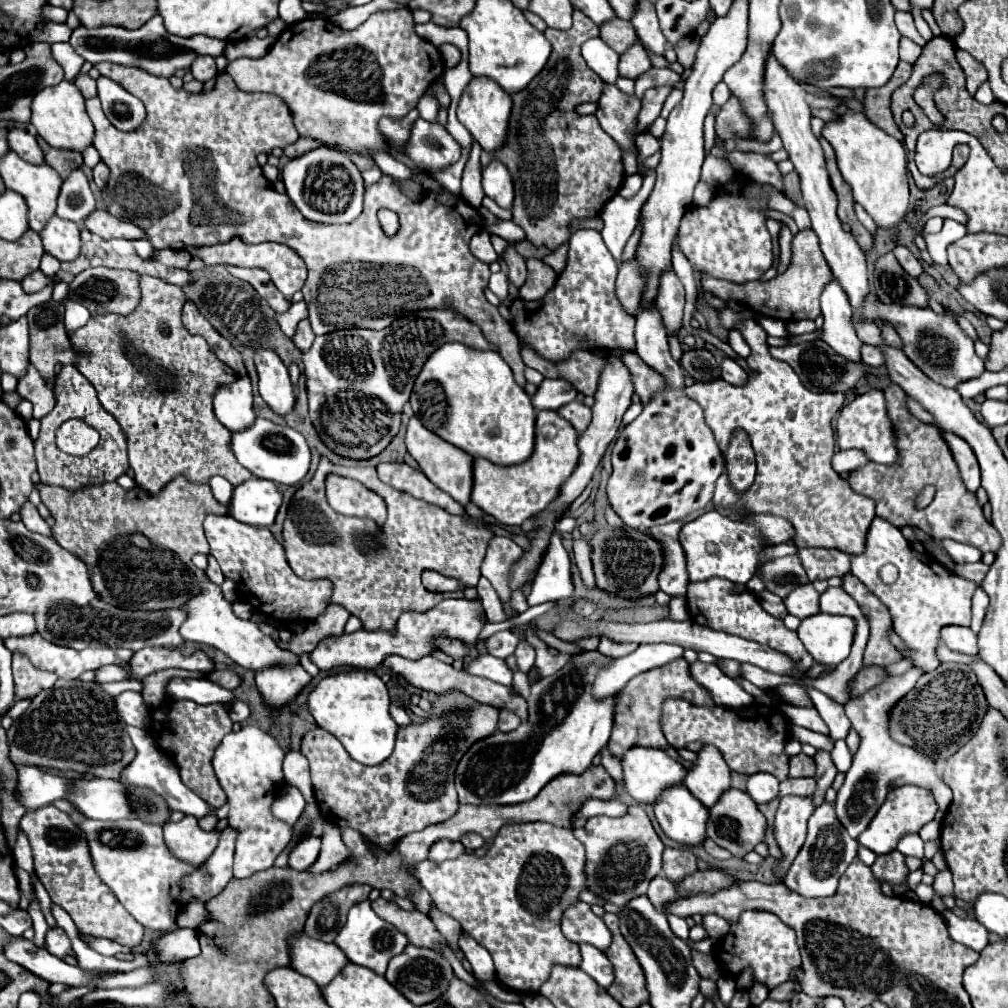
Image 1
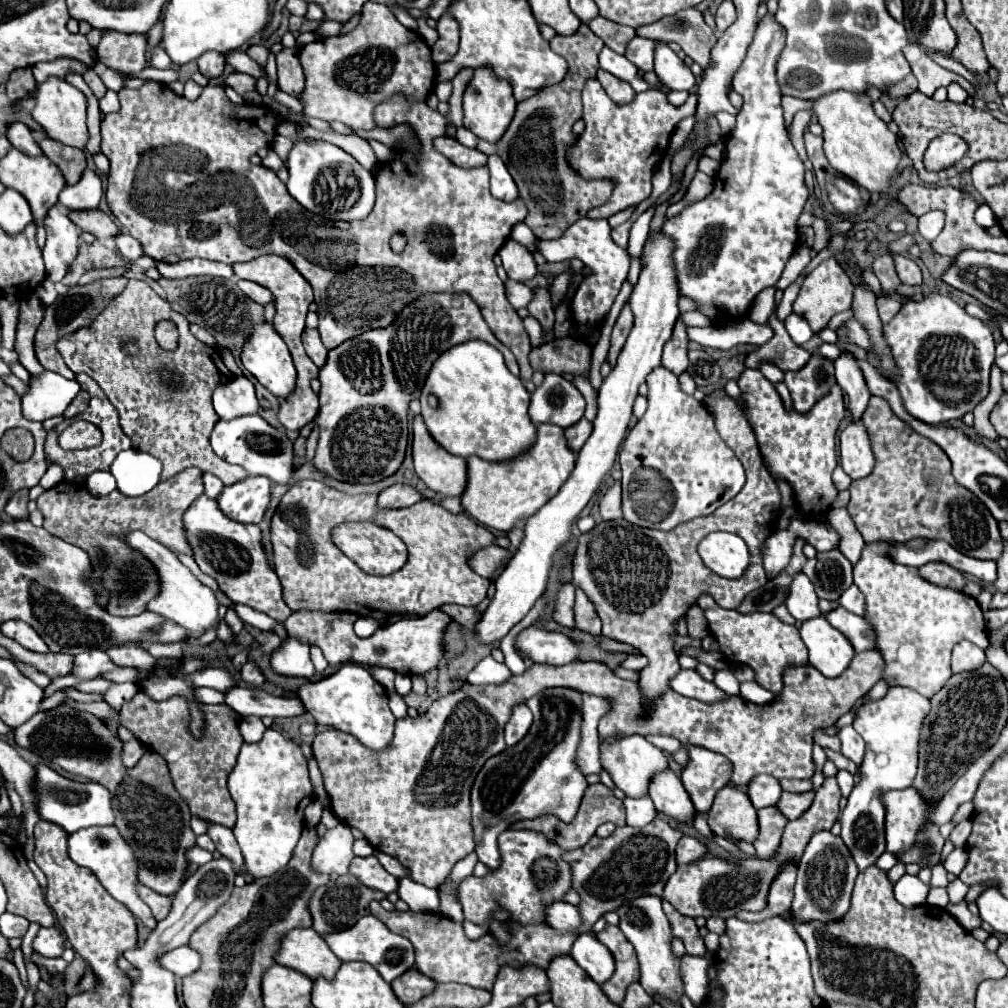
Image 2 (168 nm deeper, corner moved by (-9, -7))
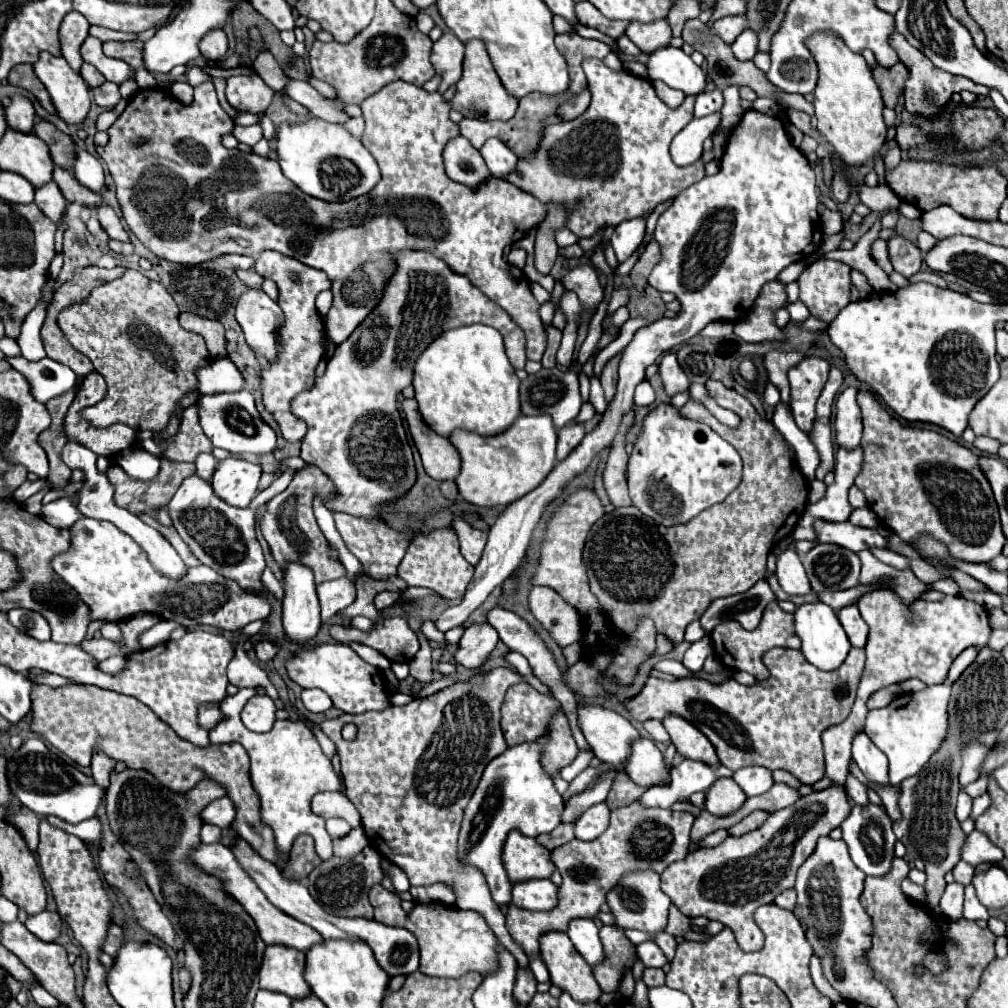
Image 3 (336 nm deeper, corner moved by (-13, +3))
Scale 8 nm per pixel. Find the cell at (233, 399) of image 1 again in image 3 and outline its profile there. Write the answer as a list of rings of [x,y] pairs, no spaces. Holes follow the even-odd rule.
[[[229,358],[213,360],[211,364],[199,368],[195,372],[199,380],[201,394],[215,394],[215,392],[237,392],[245,386],[245,380],[237,366]]]

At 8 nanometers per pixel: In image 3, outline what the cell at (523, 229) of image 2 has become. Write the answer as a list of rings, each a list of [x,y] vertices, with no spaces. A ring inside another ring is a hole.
[[[564,227],[558,230],[558,243],[559,247],[566,247],[569,245],[577,244],[579,238],[573,234],[568,228]]]

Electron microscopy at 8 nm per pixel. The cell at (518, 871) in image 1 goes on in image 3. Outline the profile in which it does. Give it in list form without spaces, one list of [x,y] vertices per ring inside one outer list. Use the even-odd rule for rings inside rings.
[[[509,832],[505,846],[503,846],[503,868],[509,876],[511,882],[523,882],[523,880],[533,880],[533,878],[551,878],[555,864],[551,862],[551,852],[545,850],[543,846],[537,844],[535,838],[521,836],[521,832]]]

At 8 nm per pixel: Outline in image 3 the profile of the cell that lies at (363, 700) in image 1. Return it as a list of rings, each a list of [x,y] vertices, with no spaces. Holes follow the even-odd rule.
[[[325,642],[313,648],[301,648],[285,662],[285,668],[289,678],[301,688],[325,690],[331,696],[335,708],[339,708],[341,712],[361,714],[369,710],[385,710],[391,706],[381,670],[361,660],[347,644]]]

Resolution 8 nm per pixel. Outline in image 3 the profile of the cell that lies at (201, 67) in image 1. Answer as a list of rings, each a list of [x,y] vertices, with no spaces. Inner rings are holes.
[[[223,30],[207,32],[203,40],[199,42],[199,50],[207,60],[219,60],[227,54],[227,36]]]

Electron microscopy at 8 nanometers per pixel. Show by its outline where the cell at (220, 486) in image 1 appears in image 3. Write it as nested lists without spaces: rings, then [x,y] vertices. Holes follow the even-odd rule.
[[[199,454],[195,458],[195,474],[205,480],[211,480],[215,466],[217,466],[217,460],[213,458],[213,454]]]

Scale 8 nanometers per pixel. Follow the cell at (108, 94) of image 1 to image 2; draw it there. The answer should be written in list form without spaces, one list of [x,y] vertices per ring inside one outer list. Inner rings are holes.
[[[107,90],[107,94],[99,100],[99,108],[101,108],[103,114],[107,114],[107,112],[117,112],[119,106],[121,106],[121,104],[119,104],[117,92],[113,92],[113,90]]]

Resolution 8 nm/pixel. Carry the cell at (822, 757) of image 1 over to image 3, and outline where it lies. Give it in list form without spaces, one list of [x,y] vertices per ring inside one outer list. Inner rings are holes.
[[[839,786],[811,792],[793,806],[769,814],[761,828],[739,838],[727,836],[721,844],[693,850],[683,860],[667,866],[661,874],[661,890],[685,916],[719,920],[735,932],[743,952],[755,952],[763,946],[763,932],[757,928],[753,912],[763,904],[773,904],[779,892],[793,888],[799,864],[811,856],[821,836],[841,826],[847,812],[851,812],[851,802]]]

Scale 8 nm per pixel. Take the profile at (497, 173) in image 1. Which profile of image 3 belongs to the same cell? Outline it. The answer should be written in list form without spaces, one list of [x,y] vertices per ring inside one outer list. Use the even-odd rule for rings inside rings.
[[[489,138],[483,146],[481,146],[481,156],[487,164],[487,168],[495,174],[495,176],[505,176],[511,170],[515,170],[517,166],[517,156],[515,152],[511,152],[511,148],[507,148],[503,142],[499,142],[497,138]]]

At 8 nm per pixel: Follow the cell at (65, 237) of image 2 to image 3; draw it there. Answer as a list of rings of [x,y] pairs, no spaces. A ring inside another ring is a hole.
[[[47,182],[47,184],[43,184],[41,188],[35,190],[35,204],[39,206],[39,210],[41,210],[45,216],[49,216],[51,220],[57,222],[57,220],[61,218],[63,210],[65,210],[67,200],[65,200],[65,196],[59,192],[59,188],[57,188],[55,182]]]

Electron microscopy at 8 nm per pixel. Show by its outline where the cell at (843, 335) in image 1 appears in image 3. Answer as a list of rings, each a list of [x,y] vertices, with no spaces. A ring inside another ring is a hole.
[[[847,388],[837,400],[835,412],[835,444],[853,450],[861,442],[861,412],[855,402],[857,388]]]

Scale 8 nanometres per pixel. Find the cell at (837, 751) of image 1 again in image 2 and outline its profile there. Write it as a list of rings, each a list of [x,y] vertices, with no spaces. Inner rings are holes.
[[[839,770],[837,772],[837,782],[839,782],[839,788],[841,788],[841,794],[843,796],[849,796],[849,792],[853,790],[853,774],[851,772],[845,772],[845,770]]]

